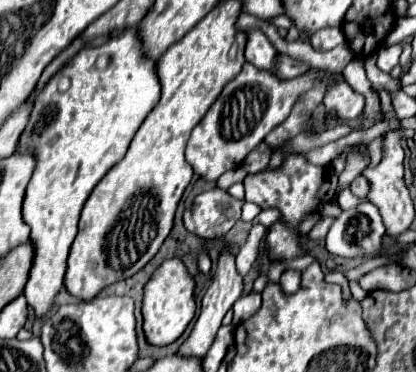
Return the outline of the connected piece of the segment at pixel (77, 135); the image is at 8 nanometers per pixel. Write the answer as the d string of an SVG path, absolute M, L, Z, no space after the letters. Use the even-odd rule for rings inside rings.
M129 27L99 47L81 49L79 55L69 59L69 63L49 79L35 99L29 125L19 141L19 149L31 151L37 157L37 167L29 181L23 203L23 219L31 227L31 241L35 245L35 261L23 295L39 317L51 309L53 299L63 285L69 247L77 235L77 219L85 199L103 179L103 175L123 159L139 125L159 103L161 85L155 67L157 61L145 55L137 27Z

